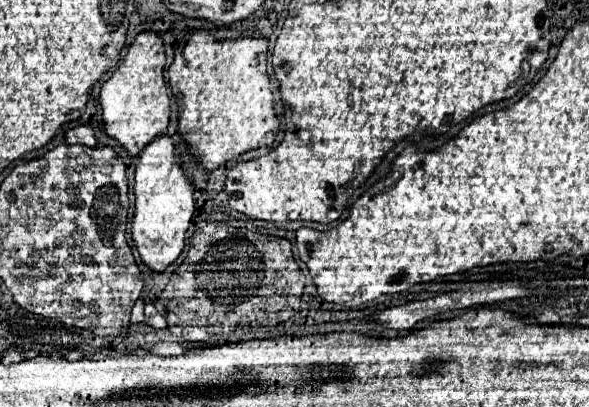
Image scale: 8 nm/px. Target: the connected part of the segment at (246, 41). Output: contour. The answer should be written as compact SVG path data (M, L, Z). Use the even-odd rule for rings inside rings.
M197 30L195 36L177 50L173 64L169 66L169 84L179 104L179 136L187 144L187 152L197 158L201 170L215 170L239 154L271 146L279 132L279 118L273 108L271 80L267 74L267 40L253 34L239 36L235 40L215 40L211 32Z

